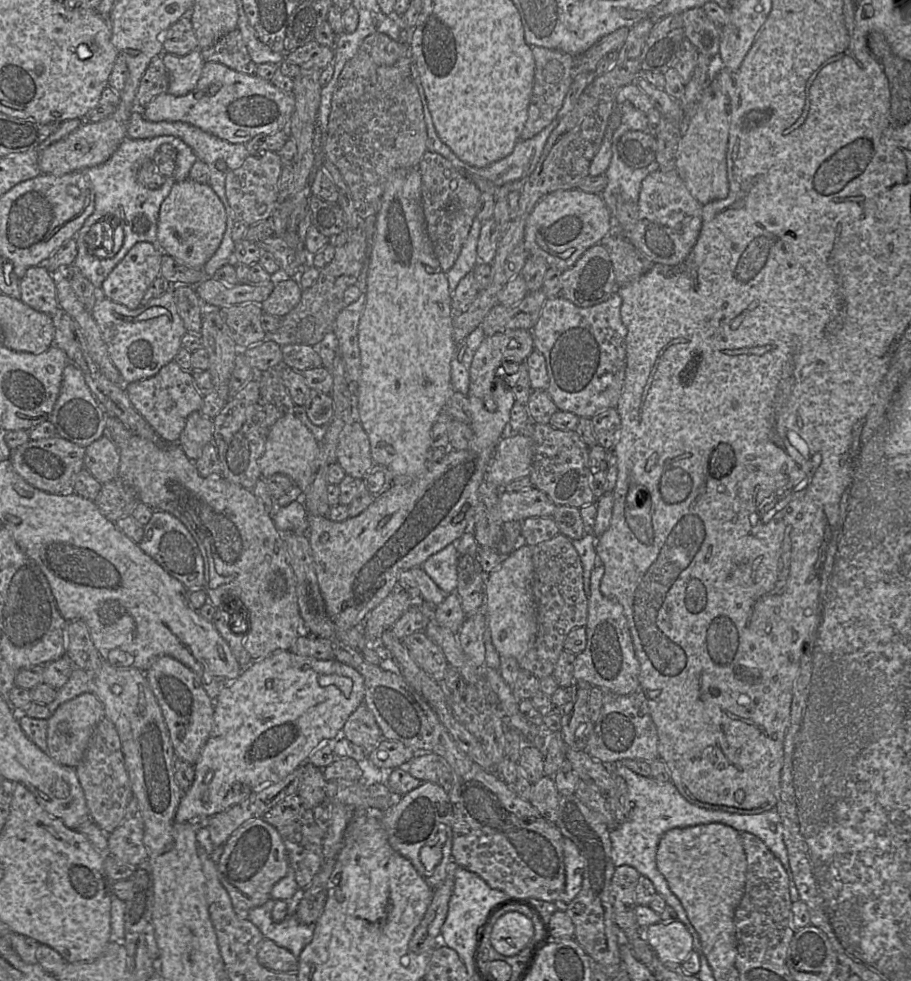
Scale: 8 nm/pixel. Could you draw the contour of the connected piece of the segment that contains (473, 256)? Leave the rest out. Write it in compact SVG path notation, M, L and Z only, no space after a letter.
M475 217L459 256L454 265L446 272L449 288L454 291L459 281L473 270L478 262L477 245L480 236L481 221Z

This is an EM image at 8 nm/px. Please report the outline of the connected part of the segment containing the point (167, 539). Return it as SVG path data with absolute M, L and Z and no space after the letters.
M154 511L143 528L144 536L138 543L139 547L168 574L179 580L186 589L203 589L205 586L204 559L195 538L187 527L169 512Z

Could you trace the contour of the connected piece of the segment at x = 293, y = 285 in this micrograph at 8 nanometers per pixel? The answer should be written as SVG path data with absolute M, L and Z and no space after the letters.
M287 275L276 277L273 291L267 299L260 303L263 313L283 317L289 313L300 301L302 289L299 278Z

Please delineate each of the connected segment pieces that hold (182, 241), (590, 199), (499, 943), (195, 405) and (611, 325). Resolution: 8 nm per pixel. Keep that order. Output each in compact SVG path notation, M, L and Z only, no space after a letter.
M191 179L175 182L160 207L157 226L157 246L163 253L193 269L203 269L219 248L226 230L225 207L206 183Z
M578 188L556 190L543 196L529 215L525 226L525 247L530 255L545 258L549 267L564 271L573 266L588 248L614 231L614 224L615 218L611 216L601 194L585 192Z
M518 912L503 913L493 924L490 941L493 948L503 956L514 956L535 942L536 930L533 921Z
M173 360L153 377L123 385L133 407L165 443L178 443L187 418L194 411L200 411L203 405L203 396L195 384L192 371L183 370Z
M615 290L611 296L591 307L579 307L562 296L547 298L540 317L531 330L534 349L541 352L546 360L549 394L558 410L568 411L578 417L592 418L598 412L616 408L624 388L626 371L627 328L622 322L620 309L622 298Z

